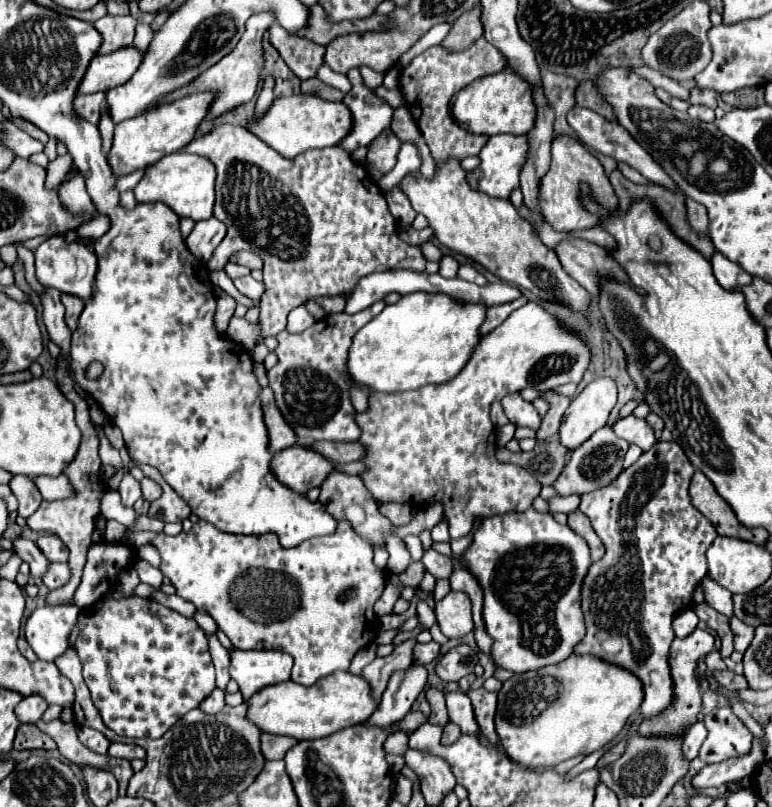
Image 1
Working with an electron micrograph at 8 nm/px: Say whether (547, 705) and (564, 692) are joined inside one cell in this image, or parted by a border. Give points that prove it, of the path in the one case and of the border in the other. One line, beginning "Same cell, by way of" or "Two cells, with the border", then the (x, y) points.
Same cell, by way of (556, 705)

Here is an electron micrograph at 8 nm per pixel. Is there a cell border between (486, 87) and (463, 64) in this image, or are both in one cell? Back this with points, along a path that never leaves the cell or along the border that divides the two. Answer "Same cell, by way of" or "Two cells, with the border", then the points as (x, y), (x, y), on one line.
Two cells, with the border (489, 136), (466, 131), (452, 115), (451, 100), (456, 96), (456, 93), (459, 93), (464, 87), (476, 81), (476, 79), (499, 73), (507, 68)

